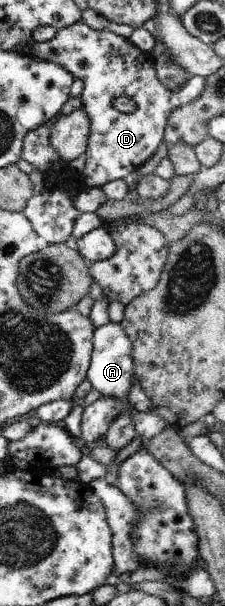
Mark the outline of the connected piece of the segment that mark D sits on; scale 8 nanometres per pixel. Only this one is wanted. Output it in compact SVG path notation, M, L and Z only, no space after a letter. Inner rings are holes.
M78 21L72 26L58 30L51 41L26 43L21 47L21 51L30 58L62 65L75 79L79 78L84 83L81 99L90 119L90 136L84 154L87 161L83 170L87 190L94 187L100 188L115 180L125 180L129 174L146 163L165 139L167 120L172 111L188 104L189 101L198 100L206 88L206 78L192 76L192 79L186 81L179 89L175 91L166 89L158 80L151 55L142 52L134 43L131 43L129 38L115 35L112 31L94 31L84 21ZM122 95L130 96L137 104L137 109L132 114L118 112L111 105L114 98Z

